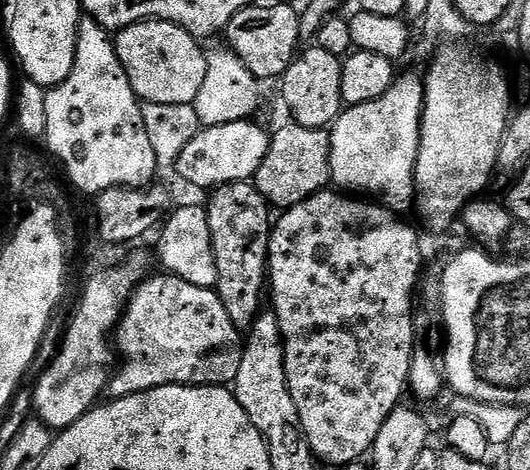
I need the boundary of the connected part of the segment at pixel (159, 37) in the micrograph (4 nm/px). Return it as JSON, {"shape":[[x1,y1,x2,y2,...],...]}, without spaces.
{"shape":[[146,19,116,34,117,54,142,102,192,105,207,75,206,50,192,33,173,21]]}

